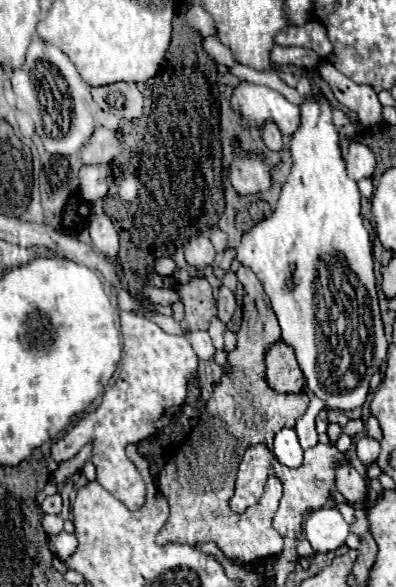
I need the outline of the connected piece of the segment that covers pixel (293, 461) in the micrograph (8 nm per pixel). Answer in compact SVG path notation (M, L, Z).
M282 429L280 433L276 433L274 455L282 465L290 469L296 469L302 465L302 447L298 443L294 429Z

